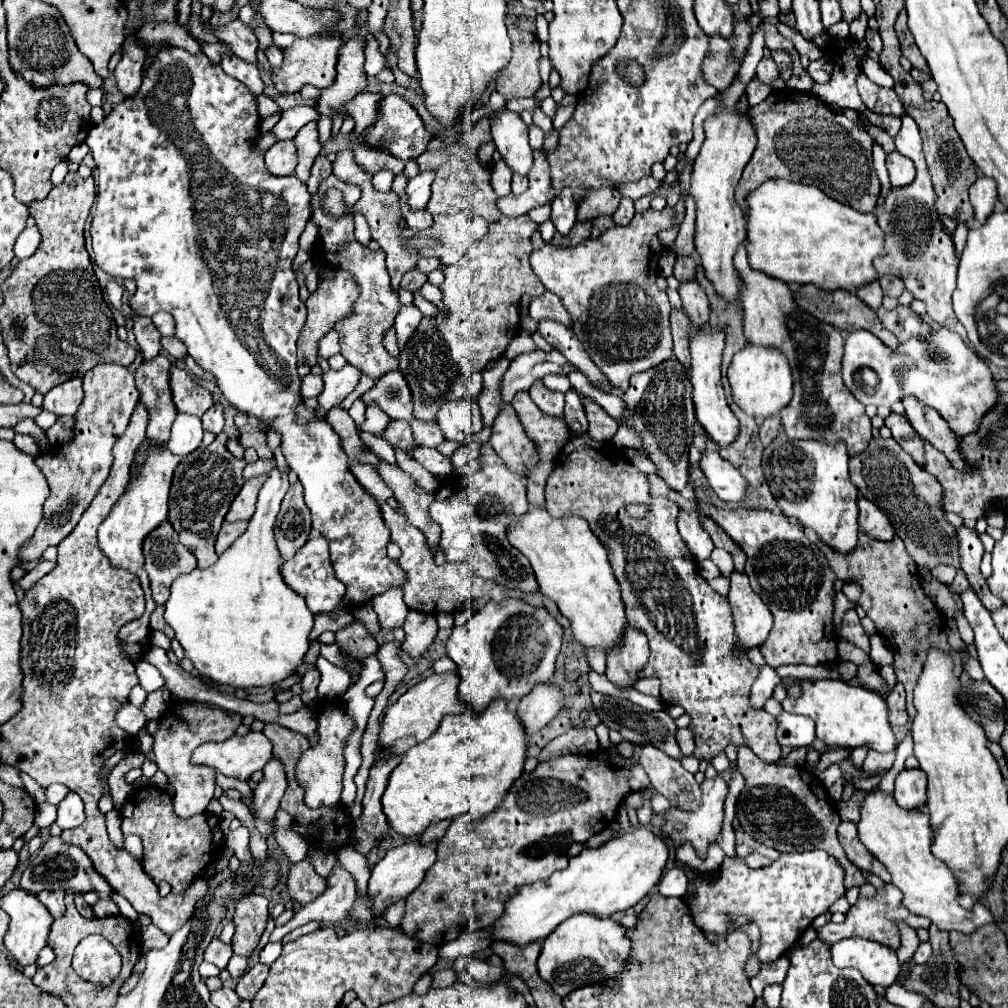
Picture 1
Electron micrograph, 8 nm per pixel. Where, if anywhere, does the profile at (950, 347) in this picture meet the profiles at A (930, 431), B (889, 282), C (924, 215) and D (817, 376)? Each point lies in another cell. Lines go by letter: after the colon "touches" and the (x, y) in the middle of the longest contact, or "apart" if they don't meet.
A: touches (936, 413)
B: apart
C: touches (955, 332)
D: touches (842, 376)

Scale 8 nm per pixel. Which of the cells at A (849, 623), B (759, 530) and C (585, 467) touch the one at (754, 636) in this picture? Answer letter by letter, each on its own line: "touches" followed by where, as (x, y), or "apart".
A: apart
B: touches (764, 603)
C: touches (733, 627)

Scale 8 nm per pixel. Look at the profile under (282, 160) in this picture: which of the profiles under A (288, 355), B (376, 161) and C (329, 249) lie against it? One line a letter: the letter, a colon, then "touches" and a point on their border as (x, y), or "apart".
A: touches (271, 172)
B: apart
C: apart

